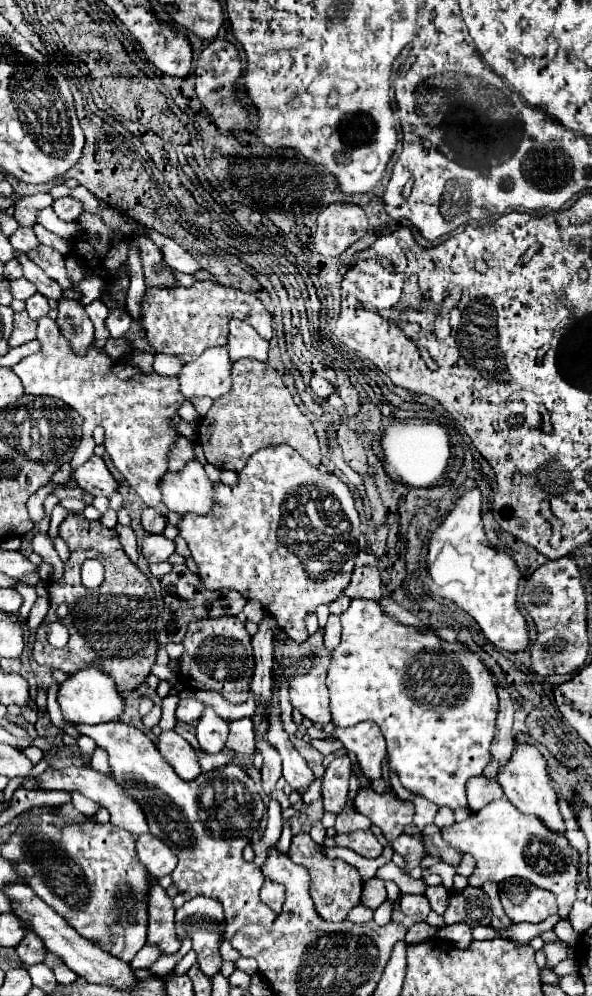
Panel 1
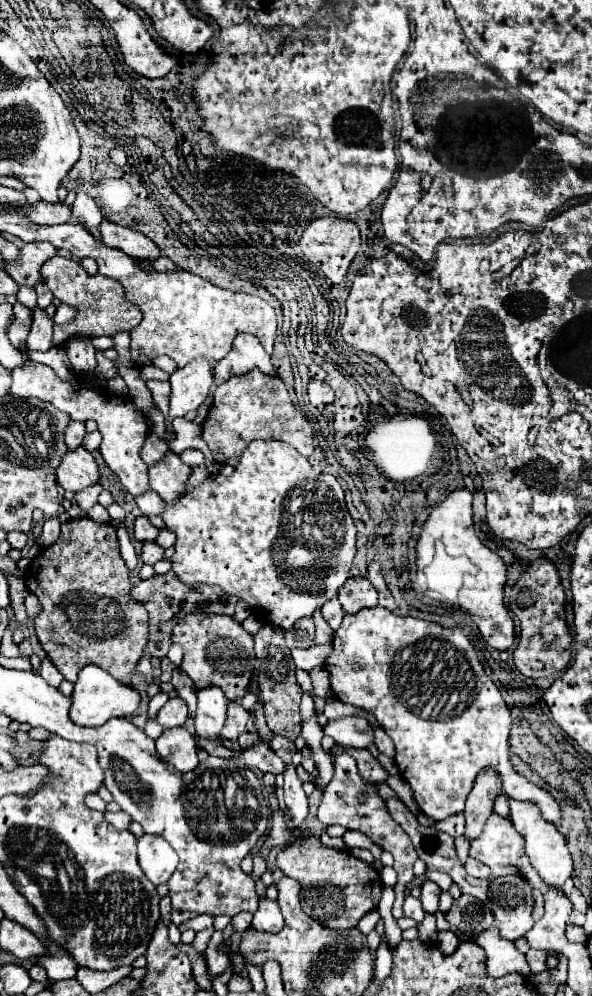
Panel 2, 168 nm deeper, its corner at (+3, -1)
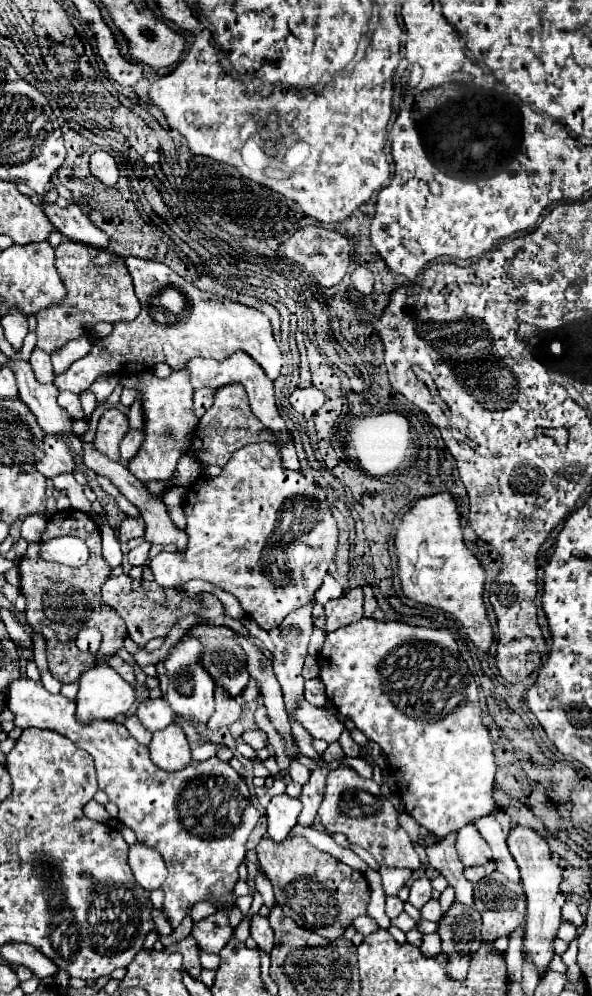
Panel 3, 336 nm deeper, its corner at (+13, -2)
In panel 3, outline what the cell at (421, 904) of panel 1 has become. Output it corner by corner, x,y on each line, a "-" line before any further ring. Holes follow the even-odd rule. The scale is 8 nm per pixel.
388,896
386,898
386,914
388,914
388,918
396,918
400,912
404,912
404,902
398,896

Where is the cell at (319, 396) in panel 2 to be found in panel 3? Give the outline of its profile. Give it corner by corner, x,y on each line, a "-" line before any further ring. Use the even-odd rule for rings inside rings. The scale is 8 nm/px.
297,388
289,397
293,408
304,415
304,417
313,417
318,409
325,403
326,397
316,388

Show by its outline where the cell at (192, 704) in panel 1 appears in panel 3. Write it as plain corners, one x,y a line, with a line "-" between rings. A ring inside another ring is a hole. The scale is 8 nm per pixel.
148,698
144,702
138,704
138,710
136,710
136,716
140,718
140,722
150,730
150,732
156,732
156,730
162,730
166,728
168,724
174,722
176,714
174,710
170,708
168,700
166,698

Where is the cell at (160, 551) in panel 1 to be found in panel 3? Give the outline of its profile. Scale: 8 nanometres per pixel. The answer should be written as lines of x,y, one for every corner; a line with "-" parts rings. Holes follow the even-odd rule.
142,542
138,548
132,548
128,552
128,562
132,566
144,566
146,560
148,560
148,550
150,550
150,544
148,542

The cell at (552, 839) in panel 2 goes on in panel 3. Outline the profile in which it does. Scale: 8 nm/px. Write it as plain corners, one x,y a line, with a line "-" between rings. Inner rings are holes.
514,826
508,832
508,848
520,868
520,878
522,878
524,892
528,898
528,916
526,916
526,926
524,926
526,930
524,932
524,950
528,952
530,960
534,962
538,974
542,974
548,970
548,962
552,960
554,948
550,946
550,940
556,938
556,930
560,926
560,908
562,906
556,900
560,894
562,868
552,860
548,842
532,828

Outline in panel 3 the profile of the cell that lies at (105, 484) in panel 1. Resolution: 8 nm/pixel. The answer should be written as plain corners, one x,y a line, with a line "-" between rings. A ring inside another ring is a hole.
46,436
44,438
44,458
36,464
36,468
48,480
60,474
74,472
76,464
74,464
74,454
68,442
62,436

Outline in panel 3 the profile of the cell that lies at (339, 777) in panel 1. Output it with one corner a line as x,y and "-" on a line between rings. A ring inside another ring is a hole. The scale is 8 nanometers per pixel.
340,764
336,770
330,770
318,816
328,834
344,834
352,844
358,844
368,850
380,866
412,870
420,868
420,860
412,848
412,840
398,824
396,808
386,796
382,796
380,786
374,780
358,776
356,770
344,764

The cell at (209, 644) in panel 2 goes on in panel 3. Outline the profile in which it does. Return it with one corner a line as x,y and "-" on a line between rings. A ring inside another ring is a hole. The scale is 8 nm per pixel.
198,624
194,628
190,628
176,644
172,644
172,648
168,650
168,654
172,650
176,650
176,646
180,646
184,640
198,640
202,644
202,656
200,656
200,664
202,668
212,676
214,684
216,686
222,686
224,690
228,690
230,696
238,696
248,680
250,680
250,674
246,670
246,654
242,652
242,648
238,646
236,642
236,634
228,628
228,626
212,626
212,624

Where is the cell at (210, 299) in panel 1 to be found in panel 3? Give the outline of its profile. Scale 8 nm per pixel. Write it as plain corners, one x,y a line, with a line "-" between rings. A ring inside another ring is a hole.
128,256
124,262
132,276
142,312
132,322
114,324
110,336
96,340
84,358
76,360
64,374
56,376
54,384
58,390
80,394
106,372
128,376
150,370
158,362
166,362
172,370
182,370
192,358
224,360
236,350
248,352
272,380
280,374
280,350
272,338
272,326
266,314
212,292
198,290
162,262
146,262
134,256

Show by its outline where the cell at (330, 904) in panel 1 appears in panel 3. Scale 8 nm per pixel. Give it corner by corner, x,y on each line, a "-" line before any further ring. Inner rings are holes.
288,838
284,842
262,840
256,846
256,854
262,872
274,886
276,902
288,918
296,920
298,926
336,940
354,922
354,918
366,914
370,902
366,876
308,844
304,838

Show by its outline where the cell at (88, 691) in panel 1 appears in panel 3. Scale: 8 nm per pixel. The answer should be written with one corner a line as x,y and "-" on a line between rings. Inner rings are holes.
100,664
98,668
90,668
78,678
76,718
80,724
92,724
96,720
114,720
116,716
126,714
132,704
134,704
134,688
108,664

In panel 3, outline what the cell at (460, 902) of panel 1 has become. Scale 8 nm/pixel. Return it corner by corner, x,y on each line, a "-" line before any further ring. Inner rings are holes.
452,902
450,910
440,920
440,938
442,952
450,956
448,960
448,976
462,980
468,972
470,956
480,948
480,928
482,918
476,908

